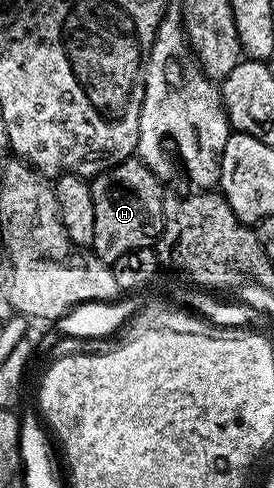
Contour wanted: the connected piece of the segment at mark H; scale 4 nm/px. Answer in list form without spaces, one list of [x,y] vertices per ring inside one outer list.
[[[136,155],[92,178],[95,235],[91,251],[98,259],[111,263],[119,259],[119,255],[127,255],[127,251],[143,249],[156,242],[165,222],[167,200],[166,194],[161,194],[161,185],[162,178],[153,174]]]

